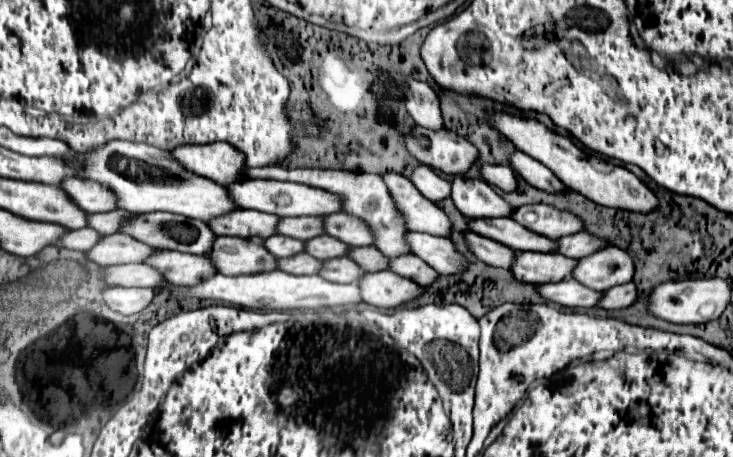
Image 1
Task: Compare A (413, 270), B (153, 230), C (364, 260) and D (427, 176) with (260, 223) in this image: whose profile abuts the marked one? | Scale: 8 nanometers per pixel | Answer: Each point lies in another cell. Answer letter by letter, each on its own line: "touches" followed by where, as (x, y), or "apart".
A: apart
B: touches (212, 229)
C: apart
D: apart

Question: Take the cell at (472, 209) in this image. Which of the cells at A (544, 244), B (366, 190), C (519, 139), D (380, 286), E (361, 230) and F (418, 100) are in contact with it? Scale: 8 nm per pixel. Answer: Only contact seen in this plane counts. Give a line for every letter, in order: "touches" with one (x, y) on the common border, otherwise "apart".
A: touches (490, 218)
B: apart
C: apart
D: apart
E: apart
F: apart

